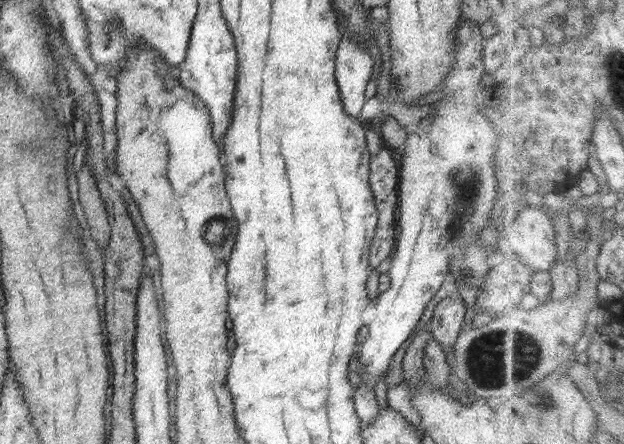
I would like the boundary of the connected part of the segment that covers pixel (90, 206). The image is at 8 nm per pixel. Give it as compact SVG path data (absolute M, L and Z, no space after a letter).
M84 163L81 170L76 172L76 180L79 204L84 208L91 235L100 245L106 245L110 237L108 214L89 165Z

